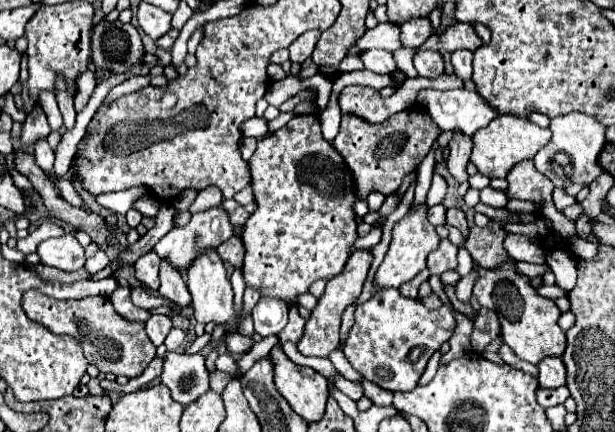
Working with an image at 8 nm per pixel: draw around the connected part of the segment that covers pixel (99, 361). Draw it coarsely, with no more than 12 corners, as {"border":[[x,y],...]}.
{"border":[[28,290],[22,308],[74,336],[102,374],[140,376],[156,356],[142,322],[106,296],[54,300]]}

